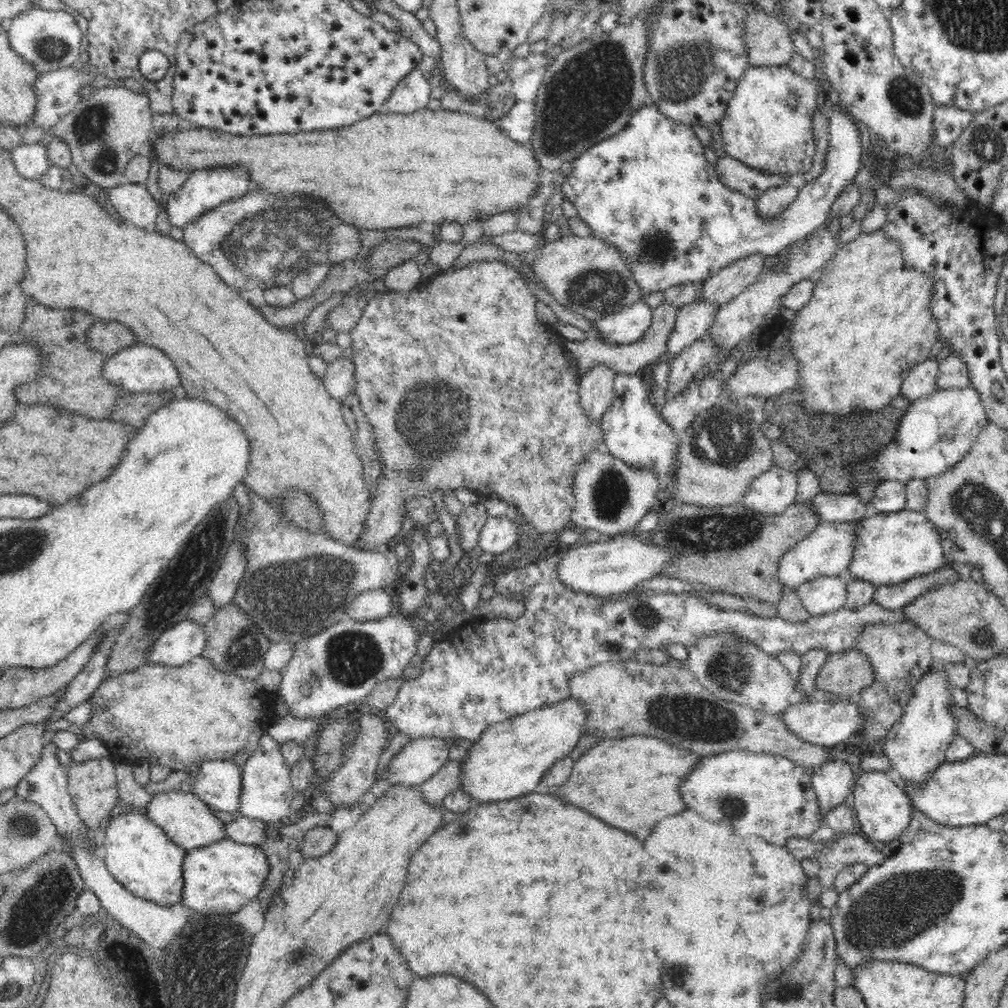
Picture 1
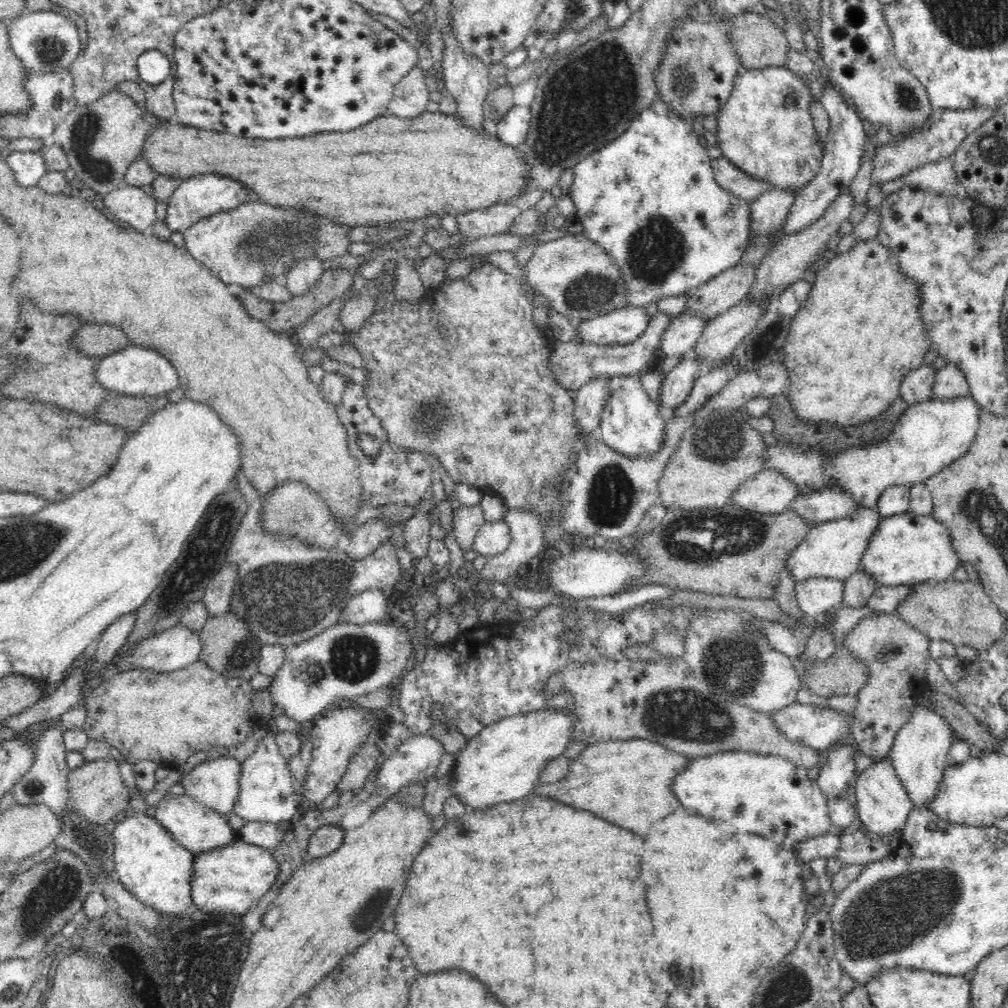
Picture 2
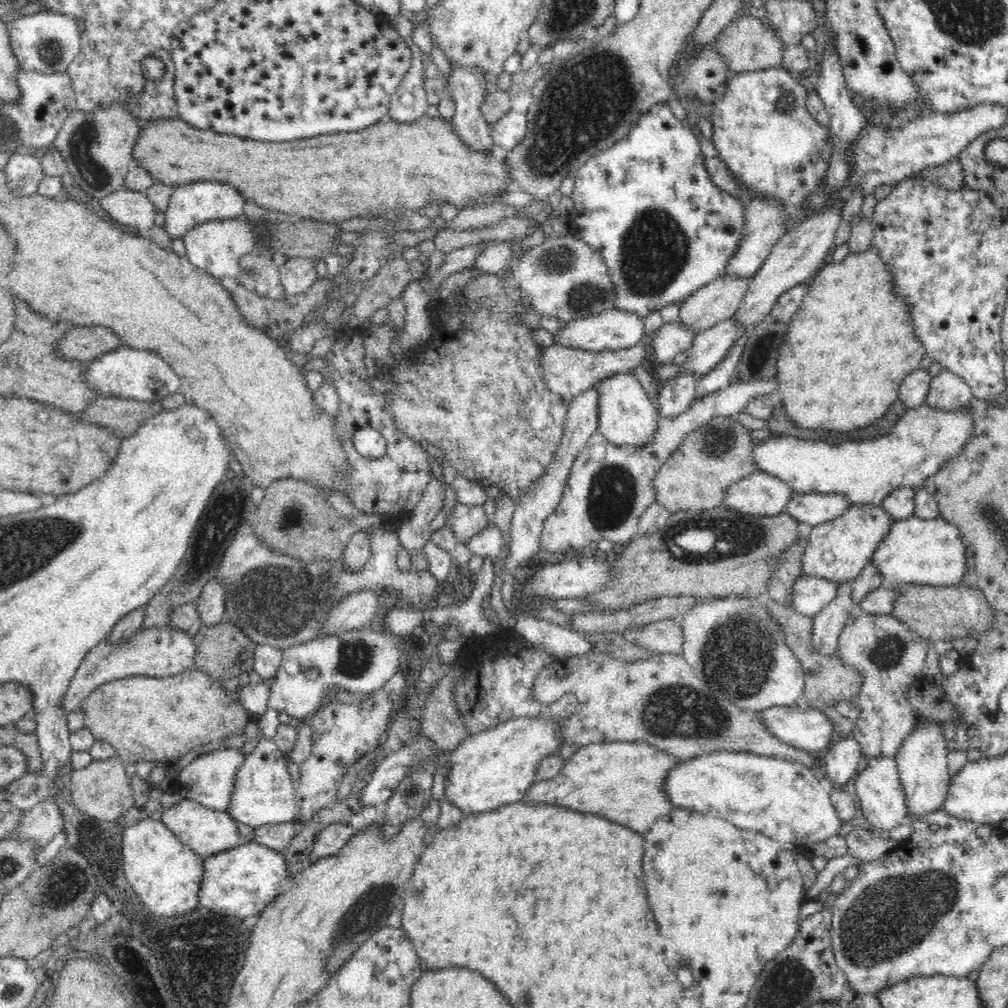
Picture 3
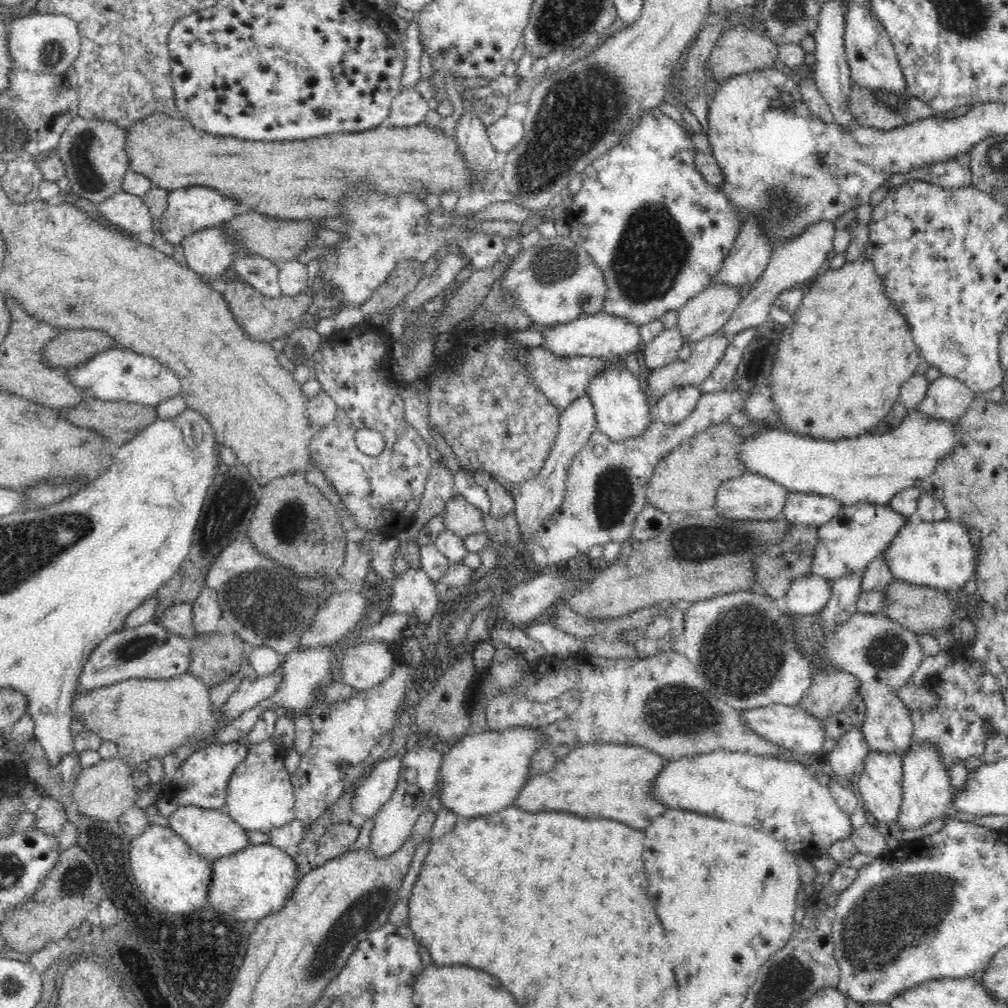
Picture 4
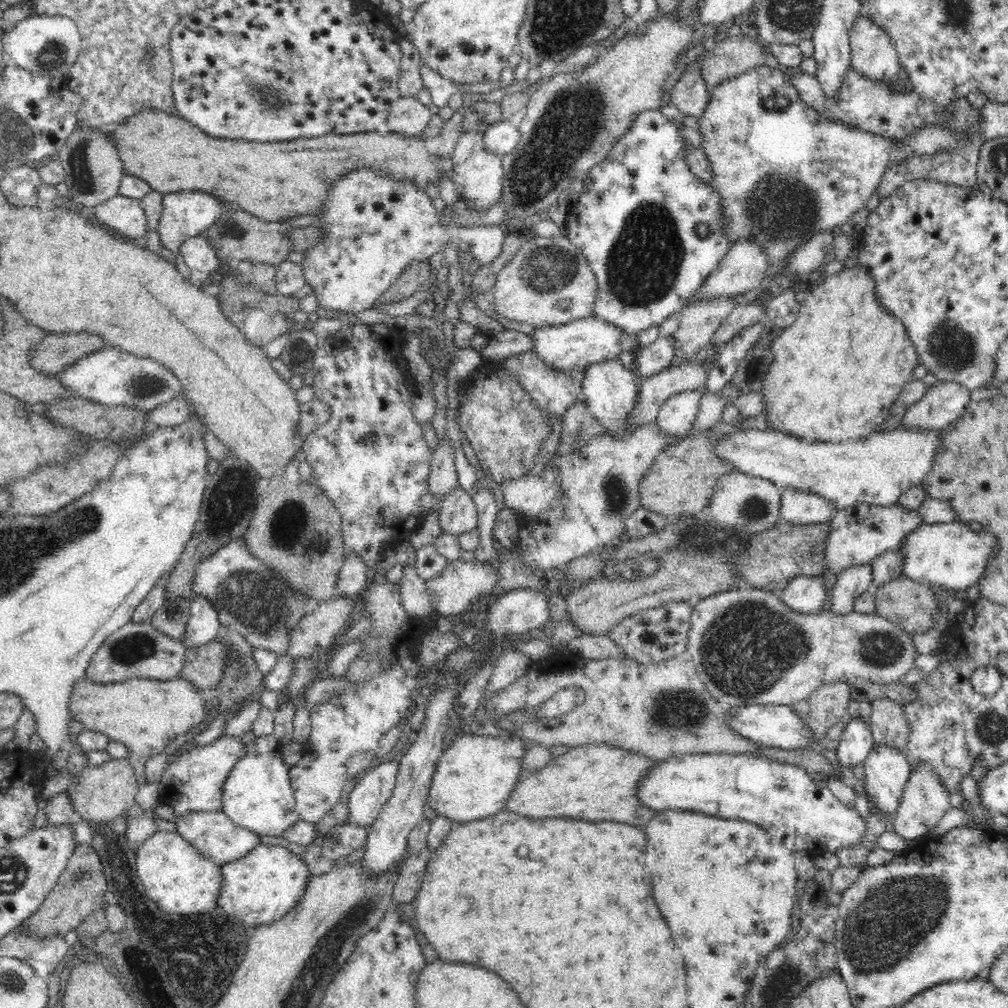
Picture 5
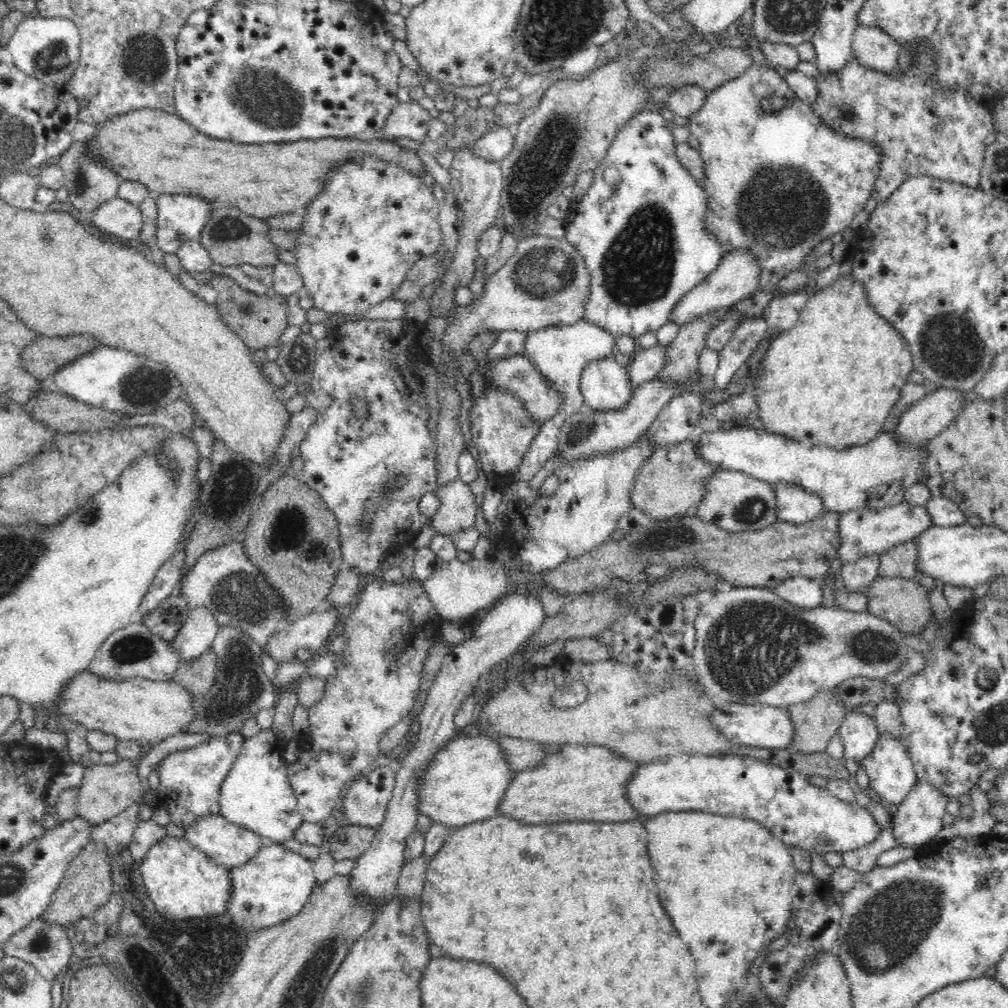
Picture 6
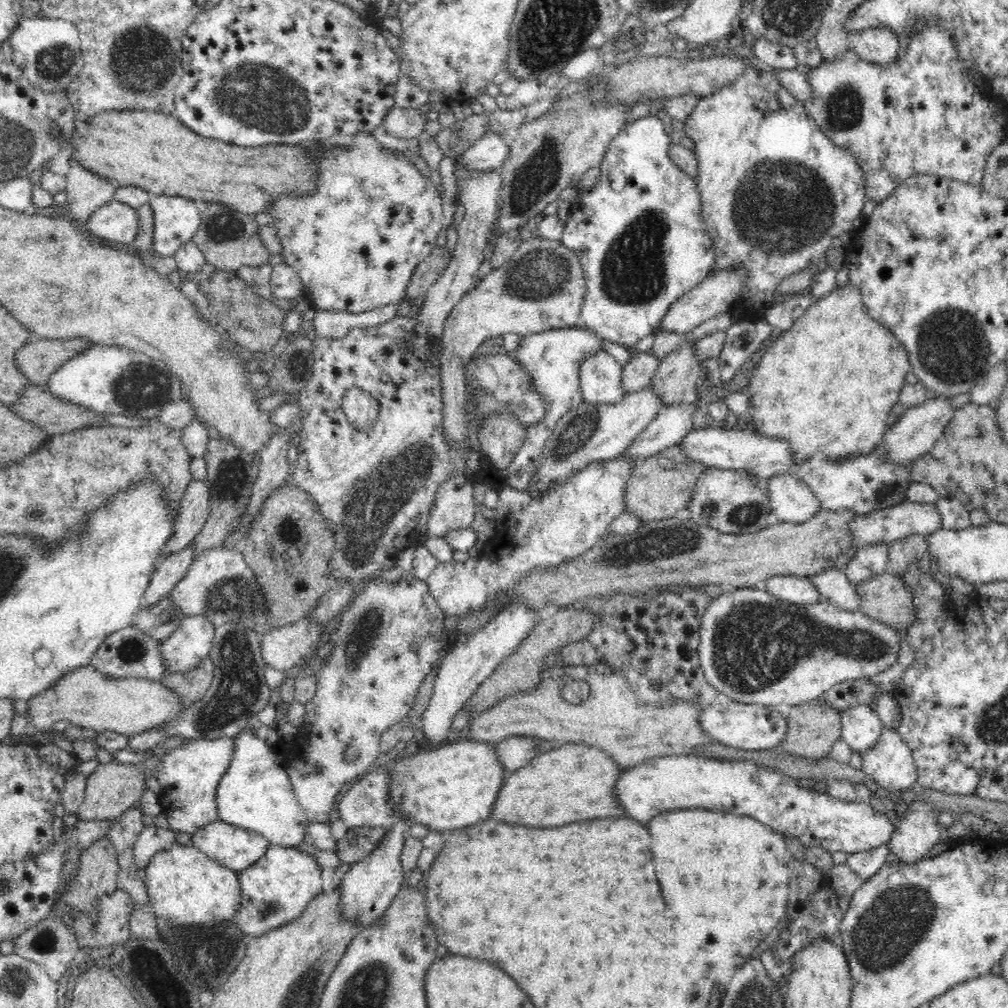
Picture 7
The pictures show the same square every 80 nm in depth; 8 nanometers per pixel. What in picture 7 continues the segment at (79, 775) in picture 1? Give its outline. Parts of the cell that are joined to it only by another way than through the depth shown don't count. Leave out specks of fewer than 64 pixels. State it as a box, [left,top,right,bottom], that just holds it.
[76,764,145,821]

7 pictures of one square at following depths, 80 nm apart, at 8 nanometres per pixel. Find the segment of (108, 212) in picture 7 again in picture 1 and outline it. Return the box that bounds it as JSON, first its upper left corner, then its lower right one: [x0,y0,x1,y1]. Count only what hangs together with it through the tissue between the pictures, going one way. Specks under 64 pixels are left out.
[108,181,158,229]

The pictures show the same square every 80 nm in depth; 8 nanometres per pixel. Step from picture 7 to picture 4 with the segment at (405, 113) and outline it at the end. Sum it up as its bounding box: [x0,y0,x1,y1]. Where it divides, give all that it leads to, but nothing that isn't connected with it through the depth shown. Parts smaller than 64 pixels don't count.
[388,87,428,127]

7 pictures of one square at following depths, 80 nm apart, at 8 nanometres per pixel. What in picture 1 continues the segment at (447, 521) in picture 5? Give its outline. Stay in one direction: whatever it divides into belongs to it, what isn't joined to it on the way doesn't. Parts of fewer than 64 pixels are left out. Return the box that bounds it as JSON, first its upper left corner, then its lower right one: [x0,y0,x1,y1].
[456,501,489,554]

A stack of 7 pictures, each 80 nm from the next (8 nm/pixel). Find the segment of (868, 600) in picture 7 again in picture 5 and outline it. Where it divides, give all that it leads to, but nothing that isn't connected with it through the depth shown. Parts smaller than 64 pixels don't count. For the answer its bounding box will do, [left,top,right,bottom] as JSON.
[874,576,940,636]

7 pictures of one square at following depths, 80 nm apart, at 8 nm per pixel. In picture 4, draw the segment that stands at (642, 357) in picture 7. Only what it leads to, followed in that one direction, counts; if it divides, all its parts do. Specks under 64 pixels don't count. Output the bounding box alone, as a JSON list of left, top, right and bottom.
[644,325,685,369]

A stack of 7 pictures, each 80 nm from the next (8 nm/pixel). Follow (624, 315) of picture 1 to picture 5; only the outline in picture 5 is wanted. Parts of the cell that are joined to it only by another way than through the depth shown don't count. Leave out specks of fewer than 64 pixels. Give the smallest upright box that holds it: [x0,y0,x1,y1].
[532,315,624,371]

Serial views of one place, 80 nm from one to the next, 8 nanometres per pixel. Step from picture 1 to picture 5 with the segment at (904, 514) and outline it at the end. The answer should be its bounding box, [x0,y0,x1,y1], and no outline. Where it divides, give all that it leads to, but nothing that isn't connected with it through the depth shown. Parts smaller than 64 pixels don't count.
[901,523,998,591]

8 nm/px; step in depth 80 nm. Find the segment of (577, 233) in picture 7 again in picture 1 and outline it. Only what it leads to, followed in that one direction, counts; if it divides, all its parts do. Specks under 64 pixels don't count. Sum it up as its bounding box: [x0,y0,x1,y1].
[561,94,862,299]

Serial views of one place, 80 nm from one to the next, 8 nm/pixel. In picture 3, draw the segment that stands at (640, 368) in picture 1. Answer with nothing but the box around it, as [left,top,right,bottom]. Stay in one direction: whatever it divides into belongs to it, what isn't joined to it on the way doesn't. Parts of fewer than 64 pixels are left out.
[540,333,656,405]

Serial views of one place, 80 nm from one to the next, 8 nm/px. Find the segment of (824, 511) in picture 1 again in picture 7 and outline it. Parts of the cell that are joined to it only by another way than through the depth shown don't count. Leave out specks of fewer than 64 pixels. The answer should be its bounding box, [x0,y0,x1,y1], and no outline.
[766,474,821,524]

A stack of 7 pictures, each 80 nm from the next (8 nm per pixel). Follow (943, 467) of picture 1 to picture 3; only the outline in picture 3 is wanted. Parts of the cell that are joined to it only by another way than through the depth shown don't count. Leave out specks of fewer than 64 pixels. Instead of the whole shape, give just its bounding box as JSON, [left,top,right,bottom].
[754,403,972,506]

